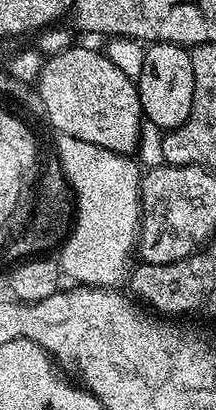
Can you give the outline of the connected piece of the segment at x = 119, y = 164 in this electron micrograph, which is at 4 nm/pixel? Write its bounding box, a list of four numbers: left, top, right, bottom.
[57,135,143,288]

